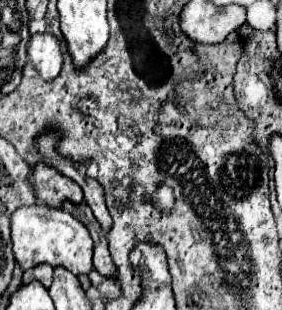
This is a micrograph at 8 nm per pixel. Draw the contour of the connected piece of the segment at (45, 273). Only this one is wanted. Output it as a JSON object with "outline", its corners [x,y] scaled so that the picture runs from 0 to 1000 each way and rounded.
{"outline":[[[142,848],[135,861],[106,861],[106,874],[85,874],[78,913],[106,913],[113,900],[135,900],[163,926],[177,926],[177,913],[184,913],[184,861],[170,848]]]}

